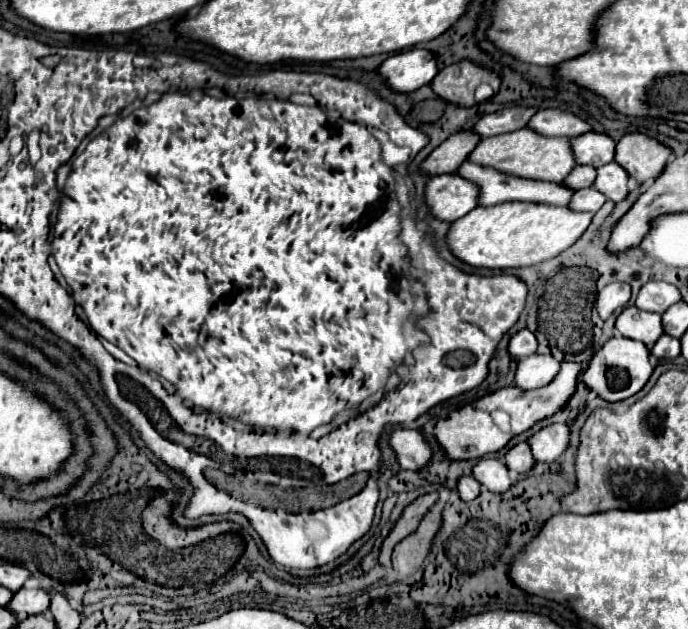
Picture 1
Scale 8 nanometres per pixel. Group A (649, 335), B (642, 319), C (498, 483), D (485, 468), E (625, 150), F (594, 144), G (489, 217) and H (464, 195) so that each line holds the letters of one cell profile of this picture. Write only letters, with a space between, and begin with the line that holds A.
A B
C D
E
F
G
H

